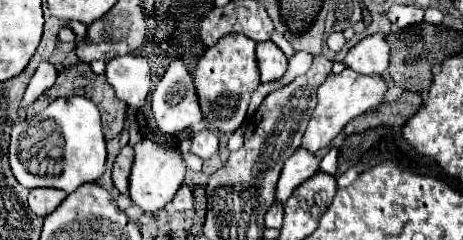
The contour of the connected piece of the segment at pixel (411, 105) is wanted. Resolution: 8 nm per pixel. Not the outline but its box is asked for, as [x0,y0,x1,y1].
[344,91,422,135]

